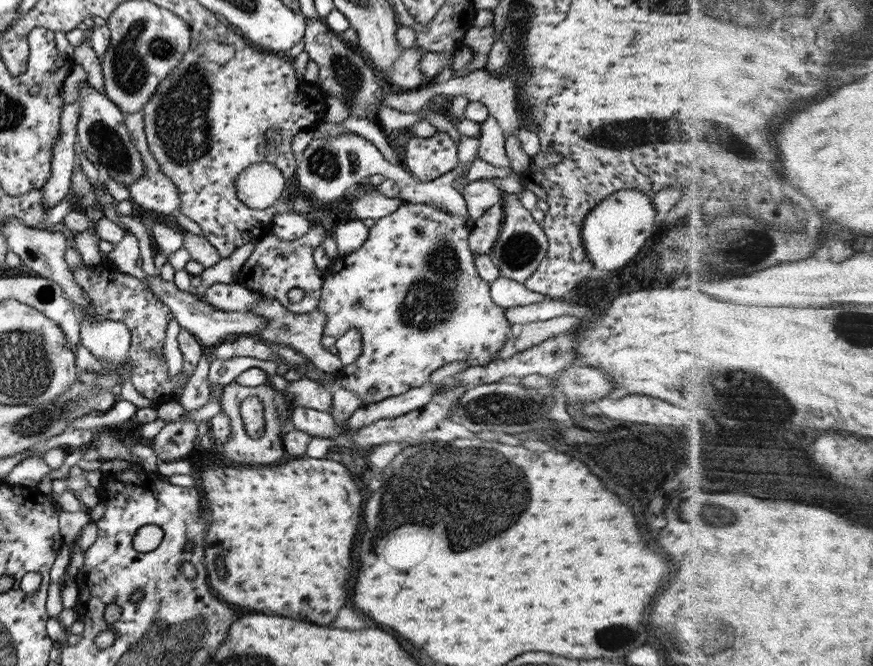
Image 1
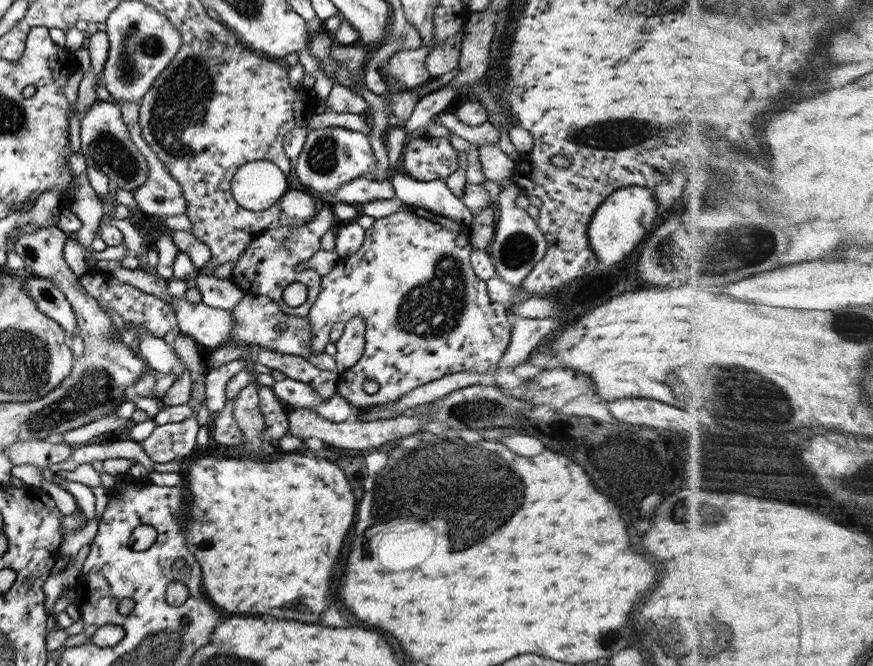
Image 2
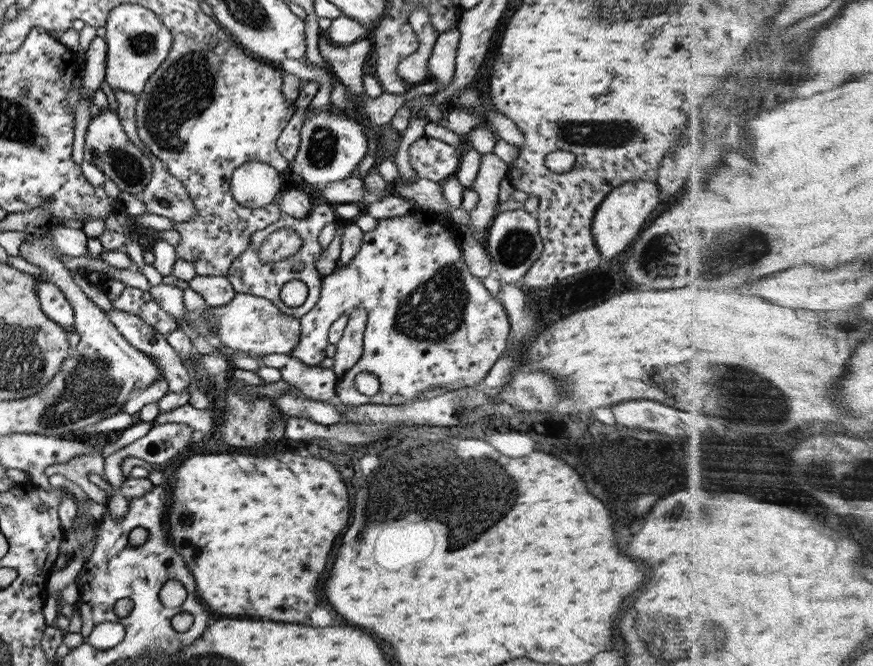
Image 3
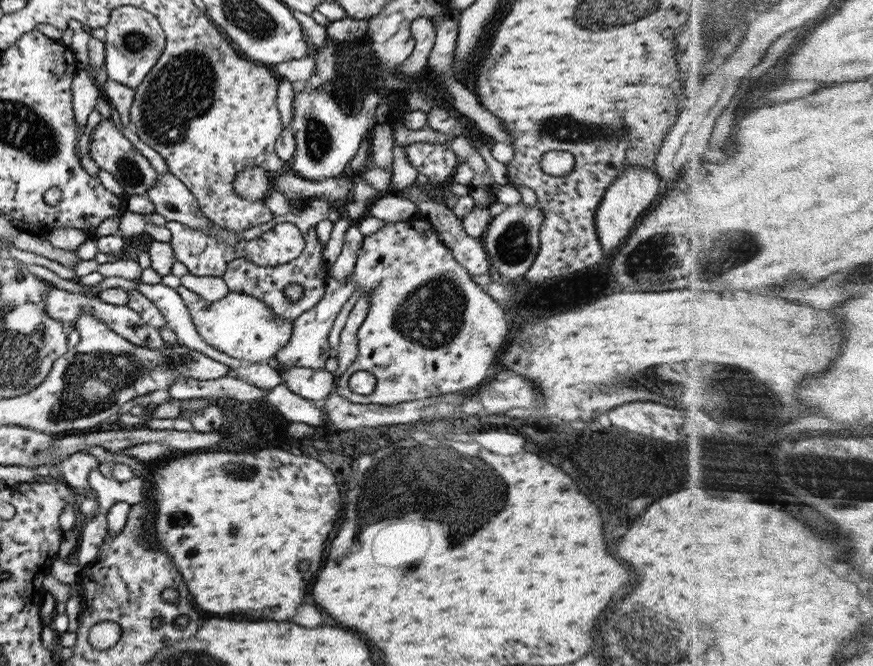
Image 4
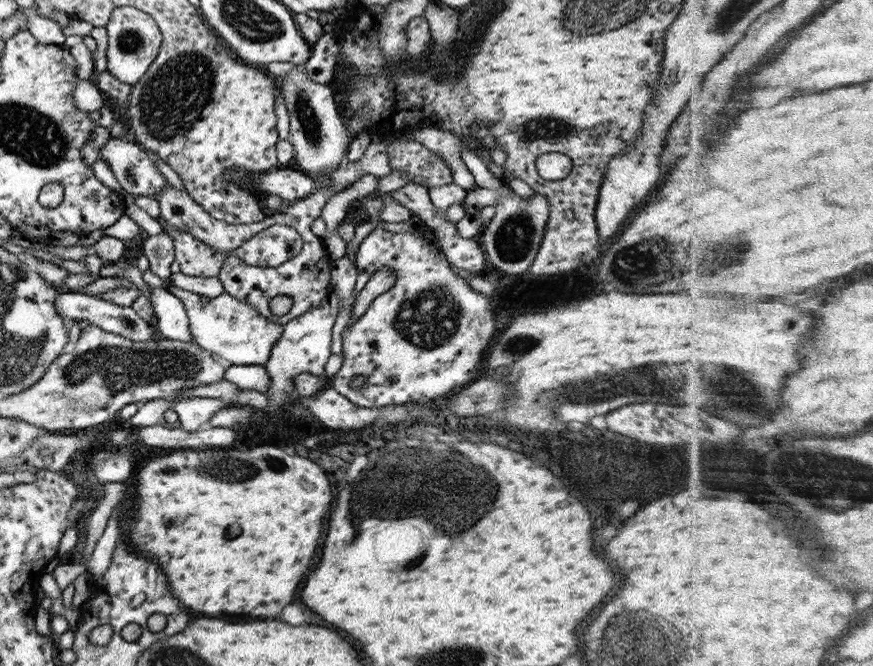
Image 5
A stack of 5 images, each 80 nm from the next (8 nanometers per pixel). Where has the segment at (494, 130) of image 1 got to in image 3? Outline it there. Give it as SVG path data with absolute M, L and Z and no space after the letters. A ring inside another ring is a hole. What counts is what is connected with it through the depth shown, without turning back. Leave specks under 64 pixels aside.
M492 152L480 155L479 168L470 186L477 194L477 207L468 212L470 222L466 225L471 234L483 231L497 212L499 182L506 178L508 164Z

